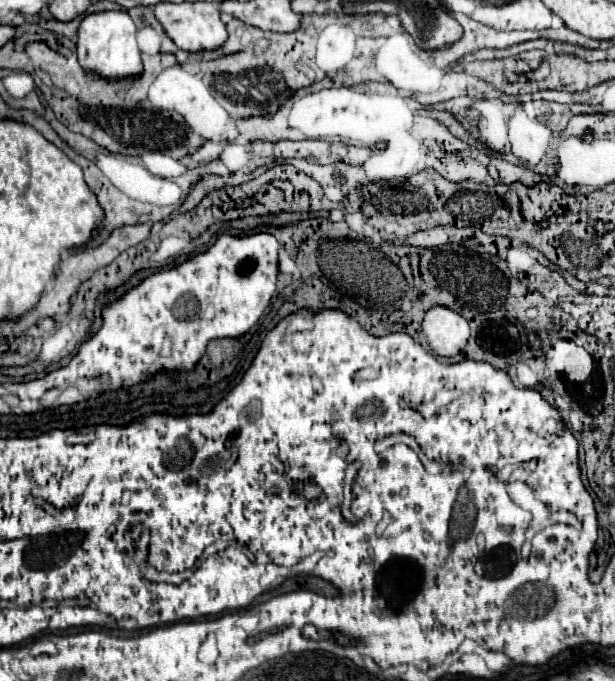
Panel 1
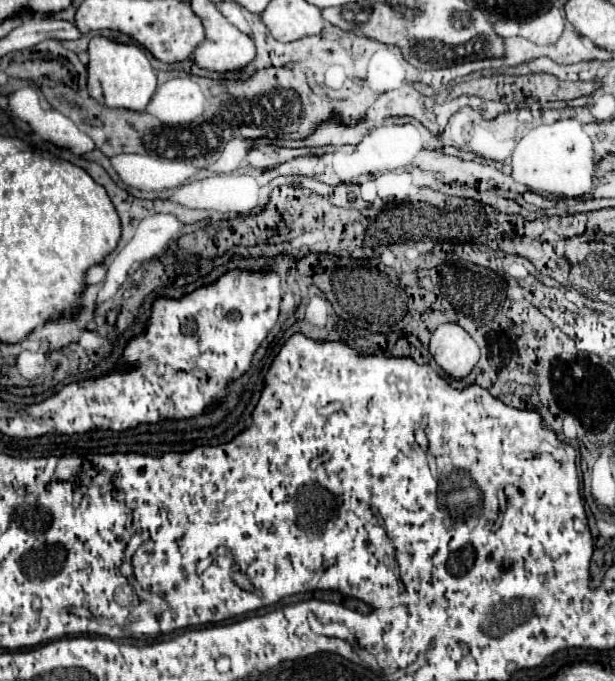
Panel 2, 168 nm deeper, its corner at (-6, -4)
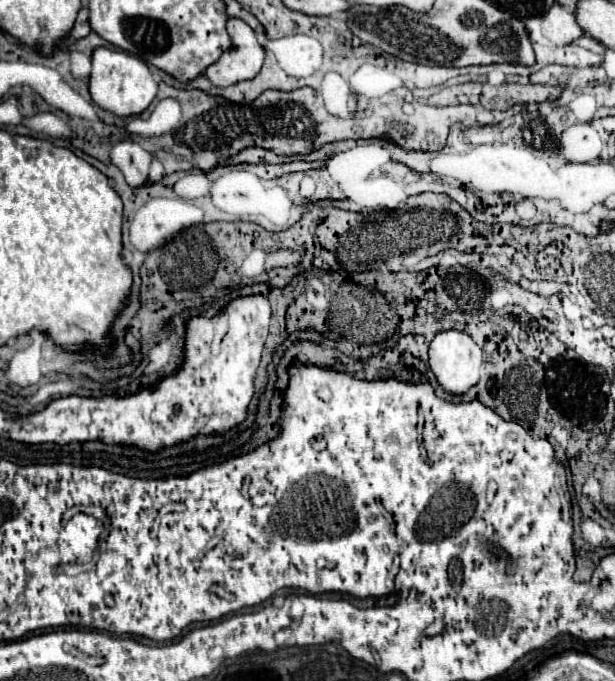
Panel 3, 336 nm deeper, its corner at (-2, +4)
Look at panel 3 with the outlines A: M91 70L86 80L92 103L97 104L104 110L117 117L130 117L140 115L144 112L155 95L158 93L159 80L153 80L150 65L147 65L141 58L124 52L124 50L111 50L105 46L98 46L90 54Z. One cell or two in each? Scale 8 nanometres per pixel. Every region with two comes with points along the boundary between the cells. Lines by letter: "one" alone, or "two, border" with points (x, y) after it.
A: one

